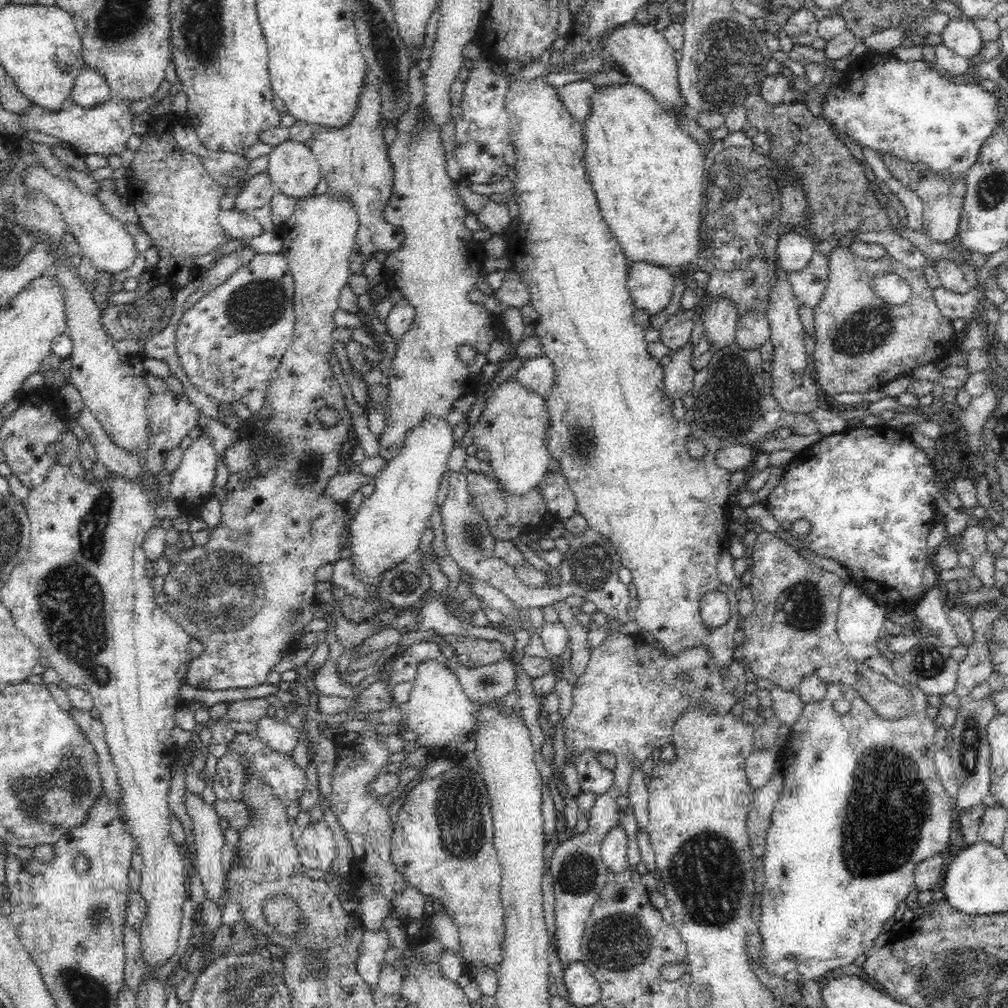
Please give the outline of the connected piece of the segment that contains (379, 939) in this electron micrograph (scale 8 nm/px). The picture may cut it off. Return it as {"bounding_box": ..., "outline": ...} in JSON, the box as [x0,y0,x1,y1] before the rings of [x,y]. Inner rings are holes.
{"bounding_box":[356,930,388,989],"outline":[[[364,930],[362,946],[356,960],[356,971],[372,989],[377,988],[380,968],[384,962],[384,952],[388,948],[386,930]]]}

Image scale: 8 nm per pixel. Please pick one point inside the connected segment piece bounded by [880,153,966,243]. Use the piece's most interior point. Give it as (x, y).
(942, 197)

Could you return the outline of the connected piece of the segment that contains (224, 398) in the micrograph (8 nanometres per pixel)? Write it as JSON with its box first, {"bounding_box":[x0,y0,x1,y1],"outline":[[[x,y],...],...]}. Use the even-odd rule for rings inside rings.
{"bounding_box":[175,253,295,404],"outline":[[[260,253],[256,254],[246,266],[238,268],[235,274],[232,274],[226,282],[221,286],[218,286],[215,290],[212,290],[209,294],[206,294],[193,308],[190,308],[184,312],[180,323],[177,326],[175,332],[175,345],[176,352],[178,353],[178,359],[180,364],[186,371],[190,383],[214,402],[220,402],[220,404],[229,404],[231,402],[241,402],[240,398],[250,393],[250,389],[258,388],[258,384],[262,384],[264,380],[270,380],[272,372],[278,370],[282,355],[286,352],[287,346],[291,343],[291,338],[294,332],[295,311],[294,311],[294,280],[290,275],[290,266],[288,266],[288,260],[283,254],[279,253]]]}

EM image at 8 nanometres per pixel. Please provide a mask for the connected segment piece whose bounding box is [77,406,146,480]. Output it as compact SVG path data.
M88 407L81 408L77 422L87 432L89 442L96 449L97 460L112 469L112 473L126 477L126 479L141 476L142 480L146 480L146 476L141 474L141 467L138 467L138 464L141 464L138 454L126 451L116 445Z

